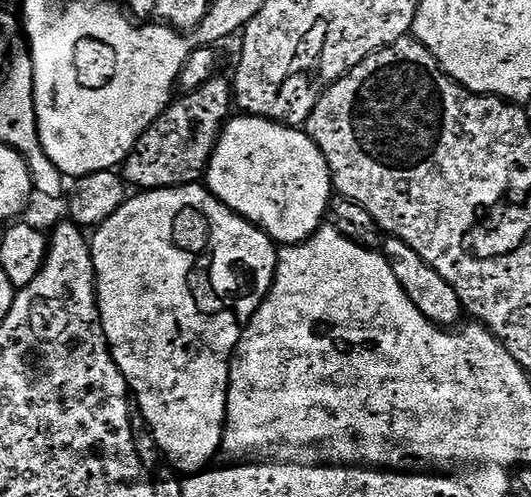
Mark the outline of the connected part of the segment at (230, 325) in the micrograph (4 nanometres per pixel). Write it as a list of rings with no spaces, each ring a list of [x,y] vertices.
[[[202,183],[178,185],[174,189],[147,189],[135,192],[127,196],[126,202],[119,207],[116,215],[112,215],[104,224],[97,226],[93,233],[94,279],[98,282],[98,310],[106,342],[110,344],[112,359],[116,367],[120,367],[129,392],[136,402],[136,409],[143,413],[158,448],[164,454],[165,460],[170,460],[169,468],[182,475],[201,473],[213,462],[210,461],[213,457],[215,460],[219,456],[222,448],[222,431],[226,428],[226,392],[230,386],[230,358],[240,343],[243,329],[254,318],[256,311],[262,306],[262,300],[270,293],[274,272],[280,260],[279,246],[263,229],[230,210]]]

